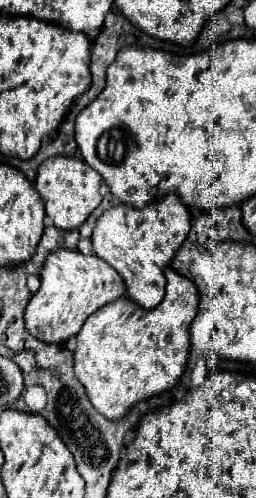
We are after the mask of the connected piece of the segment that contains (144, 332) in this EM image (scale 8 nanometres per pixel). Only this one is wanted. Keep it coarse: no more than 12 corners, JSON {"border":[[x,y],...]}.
{"border":[[166,268],[166,296],[122,296],[76,336],[76,378],[120,420],[186,370],[200,294]]}

